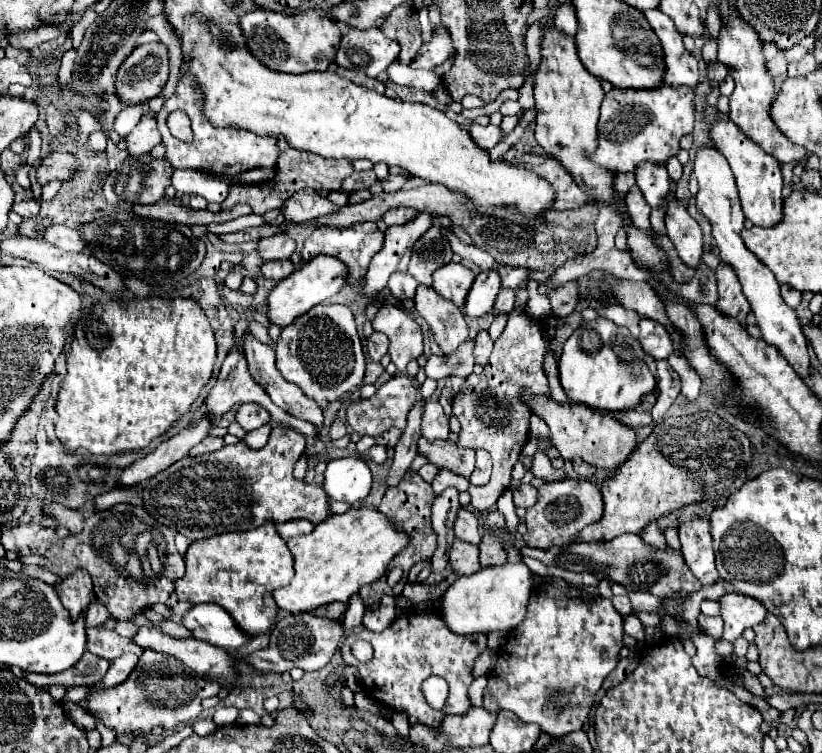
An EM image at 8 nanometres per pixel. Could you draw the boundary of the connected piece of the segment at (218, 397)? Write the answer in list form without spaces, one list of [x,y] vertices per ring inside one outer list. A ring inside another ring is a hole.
[[[237,347],[237,349],[233,349],[233,351],[225,357],[225,361],[223,361],[223,365],[221,365],[221,371],[219,371],[219,377],[217,377],[217,383],[215,383],[215,387],[211,389],[211,393],[207,395],[207,399],[203,401],[203,405],[201,405],[199,411],[201,411],[205,417],[209,417],[211,421],[217,421],[217,419],[219,419],[225,411],[229,411],[233,405],[237,405],[237,403],[247,403],[247,401],[253,401],[253,403],[263,405],[265,409],[269,409],[269,413],[271,413],[271,417],[273,417],[275,423],[285,425],[285,427],[293,427],[295,431],[307,435],[309,441],[317,437],[315,427],[311,427],[307,421],[299,421],[299,419],[295,419],[293,415],[287,415],[285,411],[281,411],[281,409],[267,397],[267,393],[263,391],[263,387],[259,387],[259,385],[253,381],[253,377],[249,375],[249,367],[247,367],[247,361],[245,361],[245,353],[243,353],[241,347]]]

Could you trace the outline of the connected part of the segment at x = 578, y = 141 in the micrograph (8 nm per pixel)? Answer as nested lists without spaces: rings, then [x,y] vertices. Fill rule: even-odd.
[[[555,25],[545,27],[543,57],[535,81],[535,111],[537,111],[537,143],[555,157],[573,177],[573,181],[597,203],[617,203],[619,193],[613,189],[615,171],[589,161],[589,155],[597,149],[597,121],[599,107],[605,97],[597,77],[591,77],[577,57],[575,39],[565,37]]]

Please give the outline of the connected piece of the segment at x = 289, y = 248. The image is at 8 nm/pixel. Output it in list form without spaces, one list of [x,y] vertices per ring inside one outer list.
[[[279,233],[273,237],[259,239],[259,255],[263,261],[273,261],[273,259],[289,259],[289,255],[295,251],[295,241],[287,233]]]

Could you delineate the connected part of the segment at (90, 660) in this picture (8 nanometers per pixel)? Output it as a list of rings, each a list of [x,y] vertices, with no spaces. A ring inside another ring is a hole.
[[[89,651],[83,653],[81,661],[77,665],[73,665],[71,669],[63,671],[63,673],[57,673],[57,675],[39,675],[39,673],[23,673],[23,677],[37,685],[37,687],[49,687],[49,685],[63,685],[63,687],[75,687],[75,685],[81,685],[81,687],[91,687],[91,685],[97,685],[101,683],[103,675],[107,673],[109,669],[109,661],[107,659],[101,659]]]

